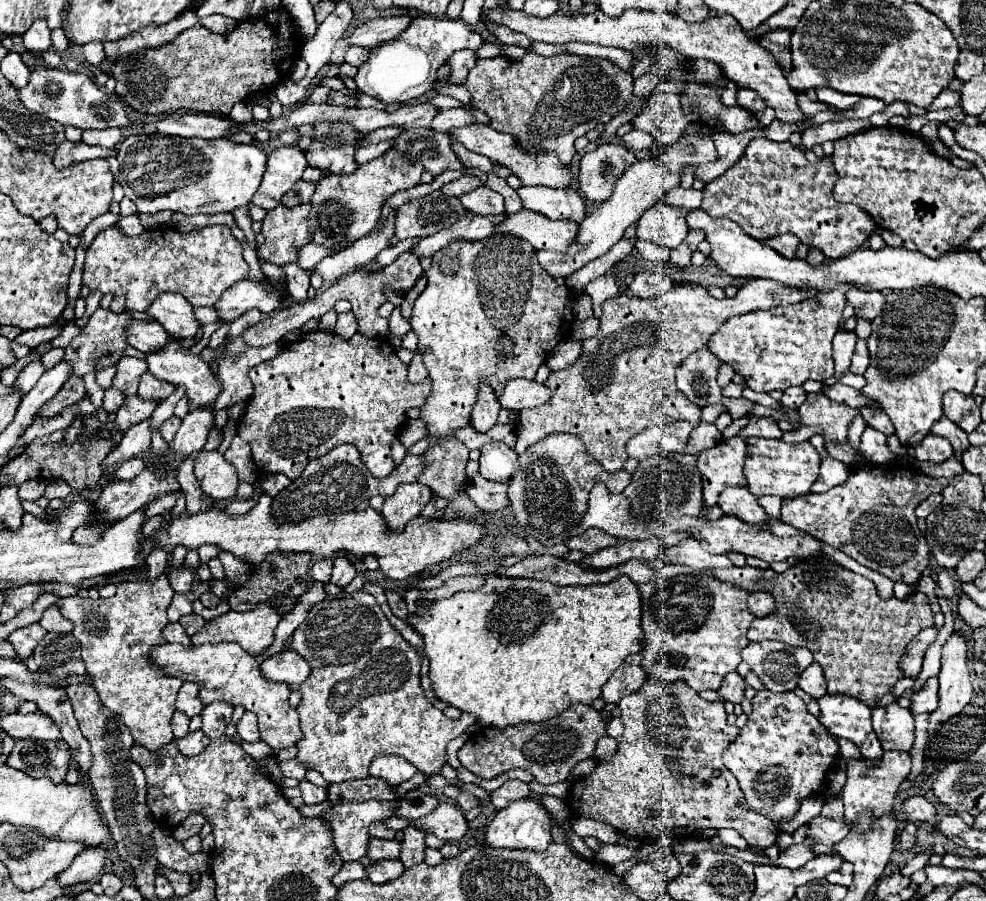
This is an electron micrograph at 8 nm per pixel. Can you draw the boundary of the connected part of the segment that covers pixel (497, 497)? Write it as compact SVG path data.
M479 473L469 479L465 493L469 495L469 499L473 499L473 503L481 511L487 511L487 513L499 513L499 511L503 511L503 507L509 505L507 485L505 483L493 483Z

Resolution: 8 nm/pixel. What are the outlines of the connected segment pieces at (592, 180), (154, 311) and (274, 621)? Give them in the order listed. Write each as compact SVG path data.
M603 143L597 149L585 153L579 169L581 193L591 201L607 201L615 181L635 161L635 155L627 147L613 143Z
M161 293L147 309L153 321L159 321L165 331L177 339L191 339L201 333L201 325L195 321L191 303L177 293Z
M265 601L265 603L257 605L257 607L251 609L251 611L245 611L245 613L229 611L229 613L225 613L225 615L219 615L219 617L207 621L207 625L205 625L199 633L195 633L195 635L191 637L191 641L193 641L193 645L201 645L201 643L207 643L207 641L211 641L211 643L229 641L229 643L241 645L247 653L259 657L261 651L265 651L265 649L273 643L273 631L277 629L279 621L281 621L281 615L277 615L275 609Z

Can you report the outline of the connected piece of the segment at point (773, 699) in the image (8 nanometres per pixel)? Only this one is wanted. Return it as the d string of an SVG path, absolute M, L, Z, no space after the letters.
M759 691L751 703L753 711L739 737L723 753L723 761L737 777L747 805L773 823L781 823L797 813L805 797L821 795L827 769L839 757L839 745L795 693Z

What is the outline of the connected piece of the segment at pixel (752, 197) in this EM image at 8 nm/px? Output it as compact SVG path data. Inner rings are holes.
M759 137L747 145L743 157L731 169L727 169L721 177L705 185L701 211L709 213L711 217L725 217L735 221L753 239L763 241L775 235L793 233L795 237L799 237L803 245L817 247L825 257L841 259L851 251L859 249L869 239L869 235L877 229L877 225L873 223L871 215L859 209L857 205L843 205L833 199L831 191L835 181L837 181L837 173L833 169L831 157L823 157L817 165L811 165L805 159L805 155L789 141L775 143L765 137Z

